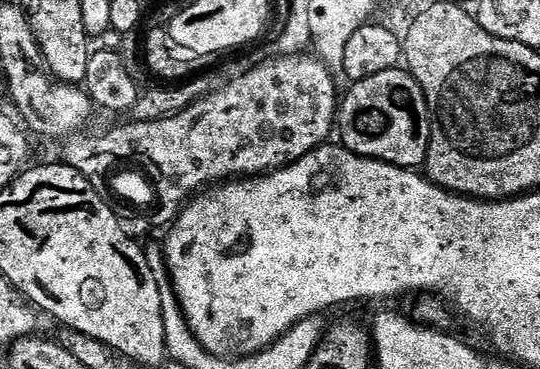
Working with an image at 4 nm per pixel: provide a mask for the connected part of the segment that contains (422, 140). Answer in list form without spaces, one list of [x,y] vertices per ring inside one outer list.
[[[403,67],[382,70],[353,83],[343,93],[338,104],[338,136],[339,132],[339,143],[354,154],[399,168],[419,169],[428,159],[432,137],[432,115],[428,112],[426,94]]]

